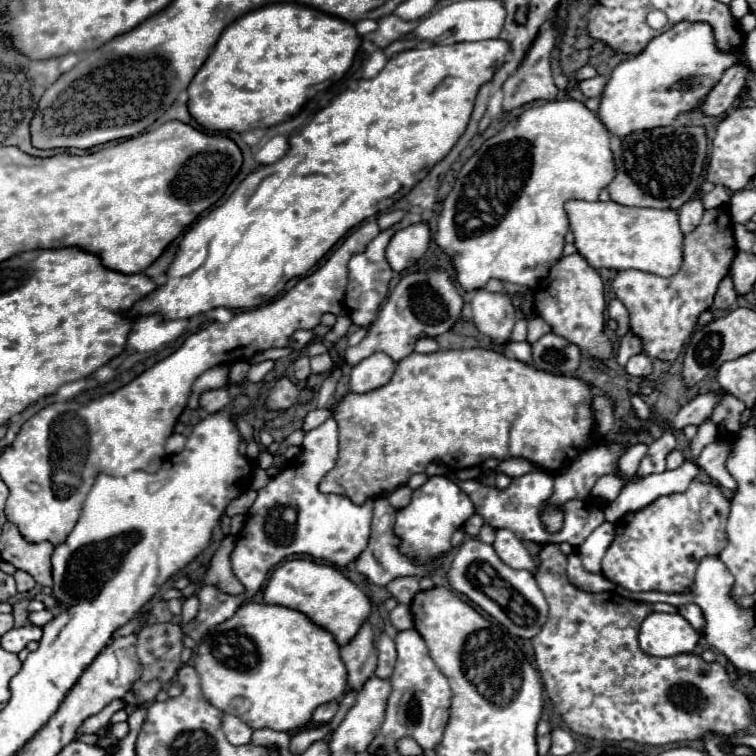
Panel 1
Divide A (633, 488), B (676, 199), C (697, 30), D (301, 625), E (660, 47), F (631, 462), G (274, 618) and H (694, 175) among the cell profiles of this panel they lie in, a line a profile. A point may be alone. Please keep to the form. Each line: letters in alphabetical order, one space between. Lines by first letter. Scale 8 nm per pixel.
A
B H
C E
D G
F

